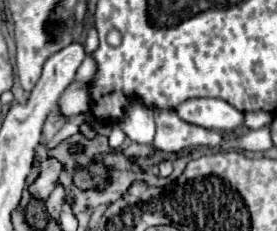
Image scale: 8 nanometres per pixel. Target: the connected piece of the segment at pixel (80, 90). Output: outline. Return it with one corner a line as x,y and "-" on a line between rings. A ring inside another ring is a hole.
72,82
64,90
64,116
76,116
80,112
88,112
90,108
90,92
82,82

